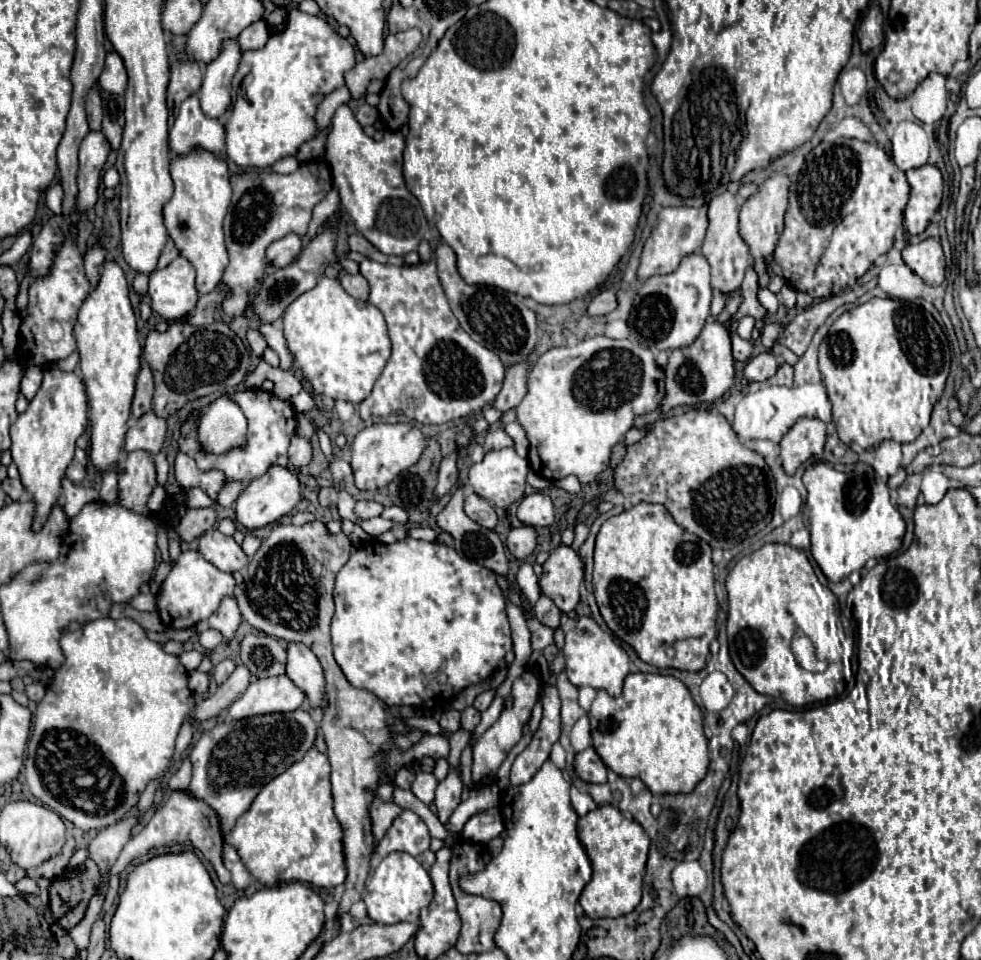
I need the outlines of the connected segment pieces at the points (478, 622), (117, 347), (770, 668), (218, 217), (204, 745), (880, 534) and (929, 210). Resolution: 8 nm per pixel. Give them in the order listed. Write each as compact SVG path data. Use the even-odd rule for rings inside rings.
M407 537L403 541L395 543L381 543L379 539L369 539L361 549L357 549L349 561L343 565L343 569L337 573L335 579L335 615L331 621L331 639L333 639L333 653L335 661L341 667L343 675L353 687L367 689L373 695L377 695L387 705L409 705L409 707L445 707L457 693L461 693L465 687L475 685L483 679L487 679L495 669L499 669L505 663L505 653L511 649L511 629L505 615L505 601L501 595L501 589L495 583L495 575L491 569L485 569L477 563L465 561L457 555L453 547L447 547L443 543L427 543L417 541L413 537Z
M105 263L99 287L83 301L73 337L79 349L79 369L91 403L91 463L99 469L111 469L123 455L123 437L127 433L135 377L141 367L141 345L137 339L135 315L129 301L129 287L123 269L117 263Z
M765 543L761 549L737 561L729 571L727 595L729 655L735 669L753 685L753 689L757 689L757 693L781 697L789 705L802 708L843 693L849 685L845 669L851 667L851 658L855 655L855 634L849 619L841 612L837 597L829 587L819 583L803 549L787 543ZM797 629L803 629L811 639L815 659L831 663L827 671L809 673L797 665L797 659L789 649L789 641Z
M197 149L185 157L173 157L171 177L175 191L163 207L163 221L179 253L197 271L199 295L205 295L221 281L221 275L229 263L229 253L223 237L223 219L231 201L229 171L225 161L217 159L209 151Z
M303 709L217 723L211 731L205 731L191 749L193 779L187 791L217 811L221 829L227 833L233 821L249 809L259 789L309 751L315 741L315 731L317 723Z
M813 463L805 469L803 483L807 487L803 521L811 533L811 553L829 581L843 581L845 577L849 577L849 573L863 569L869 559L881 559L899 551L905 535L905 521L899 509L891 503L887 483L877 477L873 467L869 467L867 463L853 463L841 465L841 469L837 469L829 463Z
M923 165L907 173L911 197L903 211L903 229L909 235L921 235L941 205L943 179L935 165Z

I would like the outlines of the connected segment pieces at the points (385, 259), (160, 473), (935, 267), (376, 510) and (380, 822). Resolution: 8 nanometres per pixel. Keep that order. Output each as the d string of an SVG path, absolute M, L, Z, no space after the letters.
M355 233L349 237L349 247L351 251L359 251L361 255L365 255L367 259L373 259L373 261L379 261L379 263L391 263L391 265L403 265L403 257L397 257L397 255L383 255L377 247L373 247L363 235Z
M159 451L155 455L155 469L157 469L157 483L165 485L167 483L167 473L169 473L169 463L165 451Z
M923 239L903 249L903 261L927 283L941 285L945 279L945 257L939 239Z
M357 501L355 503L355 515L359 521L379 517L381 513L383 513L383 505L377 501Z
M379 795L373 797L373 803L369 807L369 819L371 819L371 833L373 833L373 845L377 845L385 833L389 831L389 827L393 825L393 821L401 815L401 807L391 799L389 803L385 803Z

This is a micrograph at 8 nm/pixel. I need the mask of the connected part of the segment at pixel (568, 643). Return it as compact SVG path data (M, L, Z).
M579 617L575 627L565 633L565 673L575 687L593 687L605 689L611 697L621 695L623 679L629 673L629 657L627 653L607 635L591 617Z

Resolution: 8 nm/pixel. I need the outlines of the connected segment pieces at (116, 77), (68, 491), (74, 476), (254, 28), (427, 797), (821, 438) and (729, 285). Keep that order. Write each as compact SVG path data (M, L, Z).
M115 51L107 53L107 61L105 61L105 71L99 77L99 85L109 93L115 95L123 95L125 87L127 87L127 71L123 67L121 57Z
M69 479L63 481L63 507L65 507L69 517L75 517L85 503L91 503L95 499L97 499L97 491L95 489L77 487Z
M77 449L75 451L75 457L67 469L67 477L73 481L73 483L81 483L85 477L87 477L87 463L89 463L89 457L83 449Z
M261 19L253 25L249 25L249 29L245 29L239 37L237 37L237 43L241 47L241 51L257 51L257 49L263 49L267 39L269 39L269 27L267 23Z
M417 771L415 773L415 781L413 781L413 795L417 799L421 799L425 805L429 805L433 801L433 795L435 795L435 789L437 789L439 781L435 779L433 773L423 773L423 771Z
M815 417L799 419L781 439L781 461L787 475L795 475L797 467L811 455L819 457L825 445L825 423Z
M729 191L711 199L709 211L707 211L709 227L707 227L707 235L705 235L701 253L707 259L707 263L711 265L711 287L713 287L713 291L719 291L719 293L737 291L741 287L741 281L743 281L747 267L751 265L749 249L747 249L745 241L739 237L737 215L739 215L739 207L737 207L735 197Z

